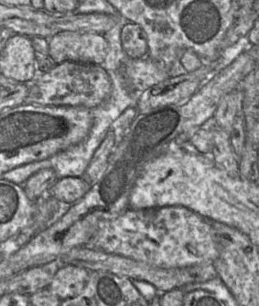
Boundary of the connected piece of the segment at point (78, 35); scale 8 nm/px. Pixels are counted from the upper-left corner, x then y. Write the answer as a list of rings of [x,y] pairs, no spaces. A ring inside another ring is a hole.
[[[63,31],[48,39],[54,64],[65,61],[100,65],[108,53],[108,42],[100,33]]]

